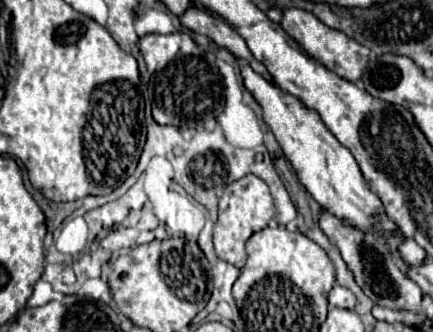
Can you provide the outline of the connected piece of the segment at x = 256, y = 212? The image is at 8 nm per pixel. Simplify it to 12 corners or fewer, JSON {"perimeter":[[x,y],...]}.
{"perimeter":[[257,175],[233,181],[219,199],[215,253],[243,267],[245,241],[275,215]]}

